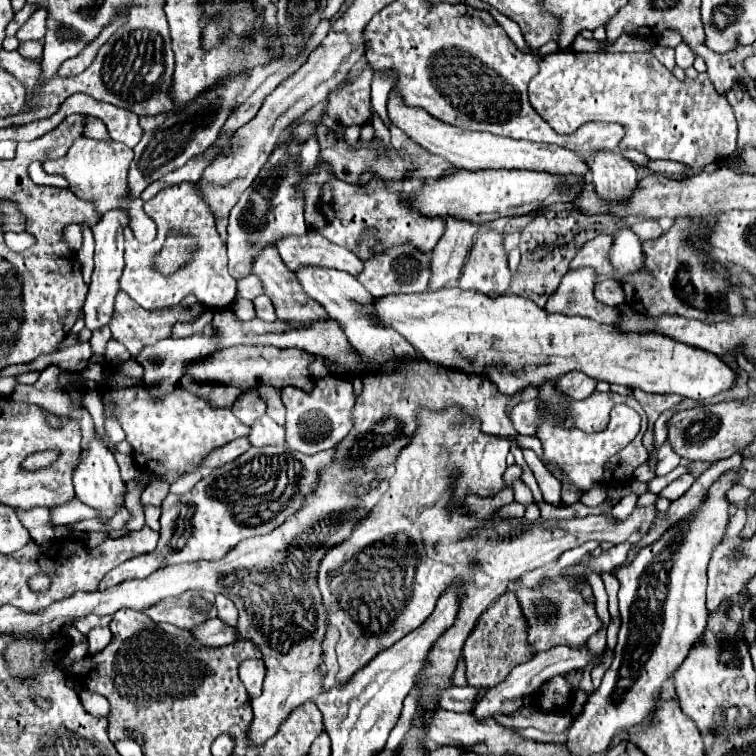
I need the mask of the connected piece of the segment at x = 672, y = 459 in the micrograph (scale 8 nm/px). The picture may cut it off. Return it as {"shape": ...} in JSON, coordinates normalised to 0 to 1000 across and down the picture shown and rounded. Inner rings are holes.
{"shape":[[[878,585],[870,593],[870,630],[884,627],[897,614],[899,614],[899,603],[892,601],[892,595],[889,595],[889,590],[884,590],[884,585]]]}

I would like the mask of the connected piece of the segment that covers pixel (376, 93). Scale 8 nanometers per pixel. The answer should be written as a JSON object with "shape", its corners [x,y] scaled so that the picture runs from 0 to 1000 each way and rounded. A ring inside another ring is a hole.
{"shape":[[[495,98],[495,106],[492,106],[492,138],[495,138],[495,146],[503,151],[503,156],[508,159],[511,167],[516,167],[516,159],[513,159],[513,151],[511,151],[511,130],[513,130],[513,122],[519,119],[519,98]]]}

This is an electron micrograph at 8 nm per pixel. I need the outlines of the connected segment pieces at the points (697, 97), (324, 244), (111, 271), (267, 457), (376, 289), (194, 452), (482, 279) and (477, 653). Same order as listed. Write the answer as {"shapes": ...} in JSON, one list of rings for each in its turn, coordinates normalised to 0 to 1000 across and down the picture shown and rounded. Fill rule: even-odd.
{"shapes":[[[[733,69],[712,77],[712,98],[701,106],[704,143],[738,175],[757,177],[775,161],[817,161],[828,177],[823,198],[839,196],[860,212],[892,212],[913,222],[905,235],[974,201],[974,156],[960,124],[947,122],[934,98],[897,106],[854,69]]],[[[410,304],[399,315],[384,312],[368,317],[365,328],[376,349],[389,360],[397,352],[429,352],[429,354],[444,354],[466,365],[474,365],[479,357],[479,344],[471,336],[434,320],[423,310],[413,310]]],[[[143,278],[138,288],[122,302],[124,317],[127,317],[127,333],[124,333],[124,362],[122,362],[122,376],[119,386],[111,399],[111,415],[114,415],[114,431],[119,437],[132,437],[140,431],[148,421],[148,407],[151,407],[151,394],[159,384],[159,362],[164,357],[164,315],[161,315],[161,302],[169,296],[169,283],[161,278]]],[[[331,593],[323,603],[312,606],[312,611],[280,622],[280,627],[267,632],[249,653],[222,653],[212,669],[212,714],[206,728],[185,733],[143,757],[130,780],[140,780],[164,767],[193,765],[217,749],[291,741],[317,714],[360,704],[378,683],[399,669],[402,656],[418,643],[421,619],[434,616],[439,606],[442,595],[402,603],[384,593]]],[[[542,323],[521,325],[508,336],[497,336],[481,347],[481,360],[474,365],[474,373],[495,392],[513,392],[525,388],[557,388],[566,381],[569,370],[569,339],[550,331]]],[[[140,481],[130,513],[135,516],[138,553],[151,550],[161,561],[167,582],[177,595],[175,606],[190,627],[214,630],[222,624],[254,624],[280,595],[331,574],[331,563],[320,561],[304,540],[275,537],[270,526],[243,516],[241,511],[233,511],[222,521],[201,524],[188,497],[169,497],[151,481]]],[[[635,304],[606,378],[614,384],[635,384],[646,392],[661,392],[675,378],[675,368],[677,360],[667,331],[667,310],[656,304]]],[[[680,783],[664,786],[632,820],[627,836],[619,841],[614,854],[616,873],[616,897],[622,907],[630,910],[651,910],[675,892],[677,881],[698,876],[706,868],[704,854],[696,849],[696,817],[688,807]]]]}

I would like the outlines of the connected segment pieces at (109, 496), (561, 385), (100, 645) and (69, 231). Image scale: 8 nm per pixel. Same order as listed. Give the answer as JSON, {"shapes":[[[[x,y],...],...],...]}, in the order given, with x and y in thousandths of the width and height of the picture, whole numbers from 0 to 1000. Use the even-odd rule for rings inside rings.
{"shapes":[[[[127,579],[116,598],[108,598],[106,601],[106,614],[101,616],[98,622],[98,646],[101,646],[101,656],[119,672],[124,672],[130,677],[127,688],[132,688],[135,693],[143,693],[151,680],[164,669],[164,651],[167,651],[167,643],[164,643],[164,635],[159,632],[159,622],[156,622],[156,614],[151,608],[151,601],[146,598],[146,593],[135,590],[135,585]]],[[[757,492],[757,495],[743,497],[735,505],[735,511],[751,526],[757,526],[757,529],[772,529],[772,526],[778,526],[788,516],[788,503],[778,500],[770,492]]],[[[127,829],[115,839],[118,849],[118,864],[127,865],[136,860],[148,845],[144,829]]],[[[103,296],[90,299],[85,304],[85,315],[87,315],[90,325],[95,325],[95,331],[106,331],[106,325],[108,325],[108,299],[103,299]]]]}

